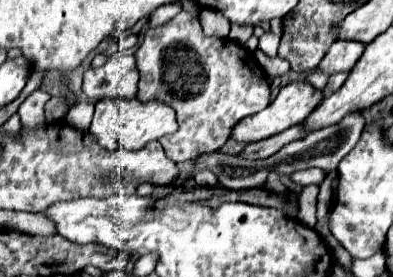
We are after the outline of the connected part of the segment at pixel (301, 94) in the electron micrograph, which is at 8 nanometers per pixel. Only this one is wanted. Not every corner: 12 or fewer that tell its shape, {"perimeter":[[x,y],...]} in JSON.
{"perimeter":[[292,81],[260,113],[242,119],[238,141],[260,141],[302,123],[324,99]]}

